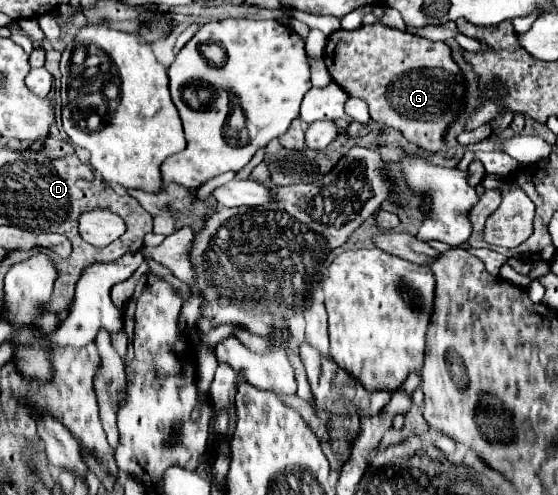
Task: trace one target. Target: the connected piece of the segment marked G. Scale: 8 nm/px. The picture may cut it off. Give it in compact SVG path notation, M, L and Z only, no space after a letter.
M375 23L363 25L355 31L335 31L327 41L323 61L337 85L341 85L351 97L359 97L369 105L373 121L401 131L407 141L429 153L437 153L445 145L445 135L453 123L453 101L459 101L457 107L461 107L465 95L465 79L459 65L451 57L449 45Z

